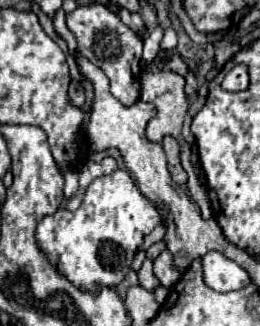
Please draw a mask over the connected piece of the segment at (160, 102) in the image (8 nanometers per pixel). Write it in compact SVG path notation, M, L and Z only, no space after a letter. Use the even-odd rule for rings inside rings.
M143 72L141 74L141 100L143 102L151 102L157 108L157 116L147 124L147 138L151 142L161 142L163 136L173 136L179 144L181 144L181 154L183 154L183 166L189 164L189 144L185 142L185 138L181 136L181 126L183 126L183 118L187 114L189 102L187 96L183 92L185 86L185 78L175 74L175 72Z

